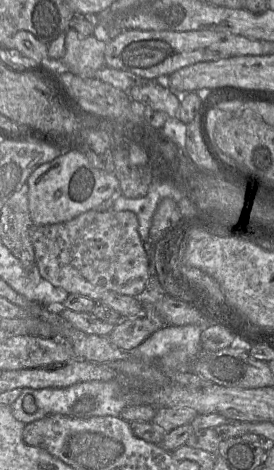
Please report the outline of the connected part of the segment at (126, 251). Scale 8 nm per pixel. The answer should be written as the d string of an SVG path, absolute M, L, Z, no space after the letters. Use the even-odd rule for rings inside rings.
M89 210L62 223L32 224L29 236L40 276L69 294L79 294L99 302L103 294L109 291L138 297L146 288L149 278L148 255L138 232L137 216L131 211Z

